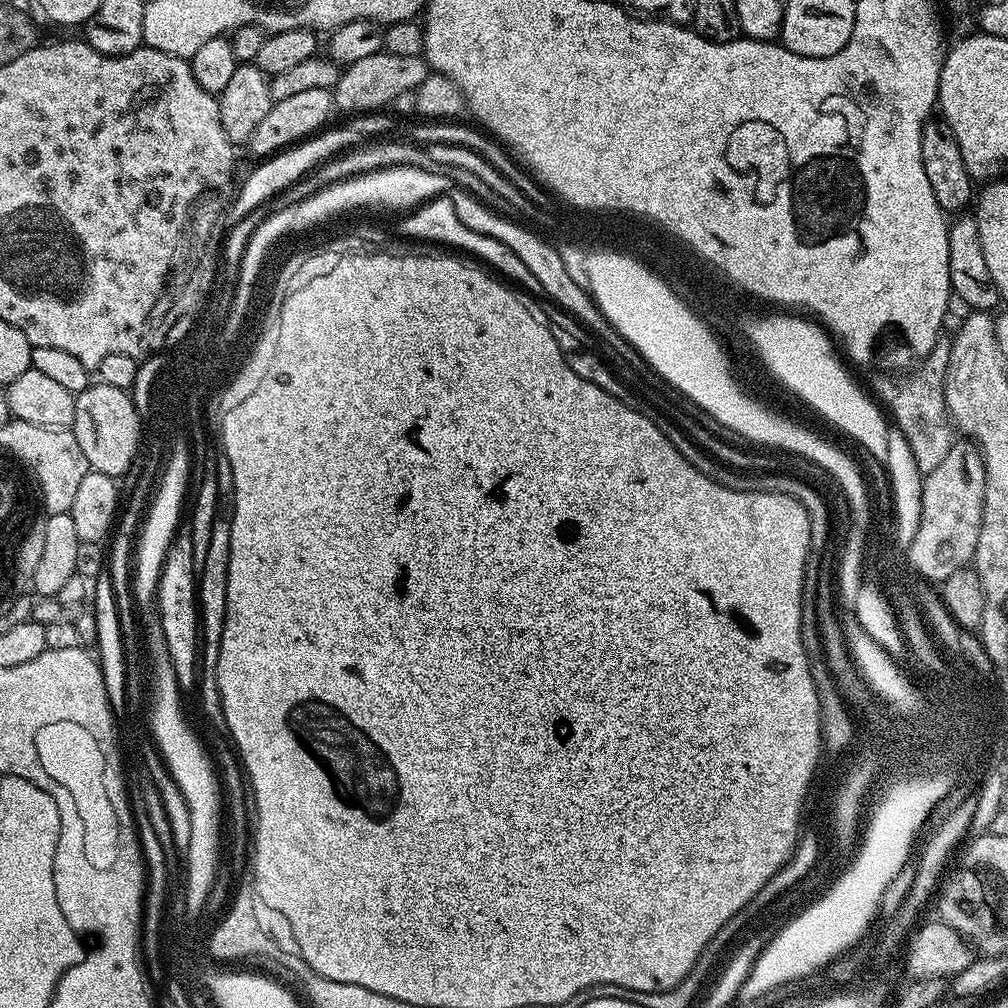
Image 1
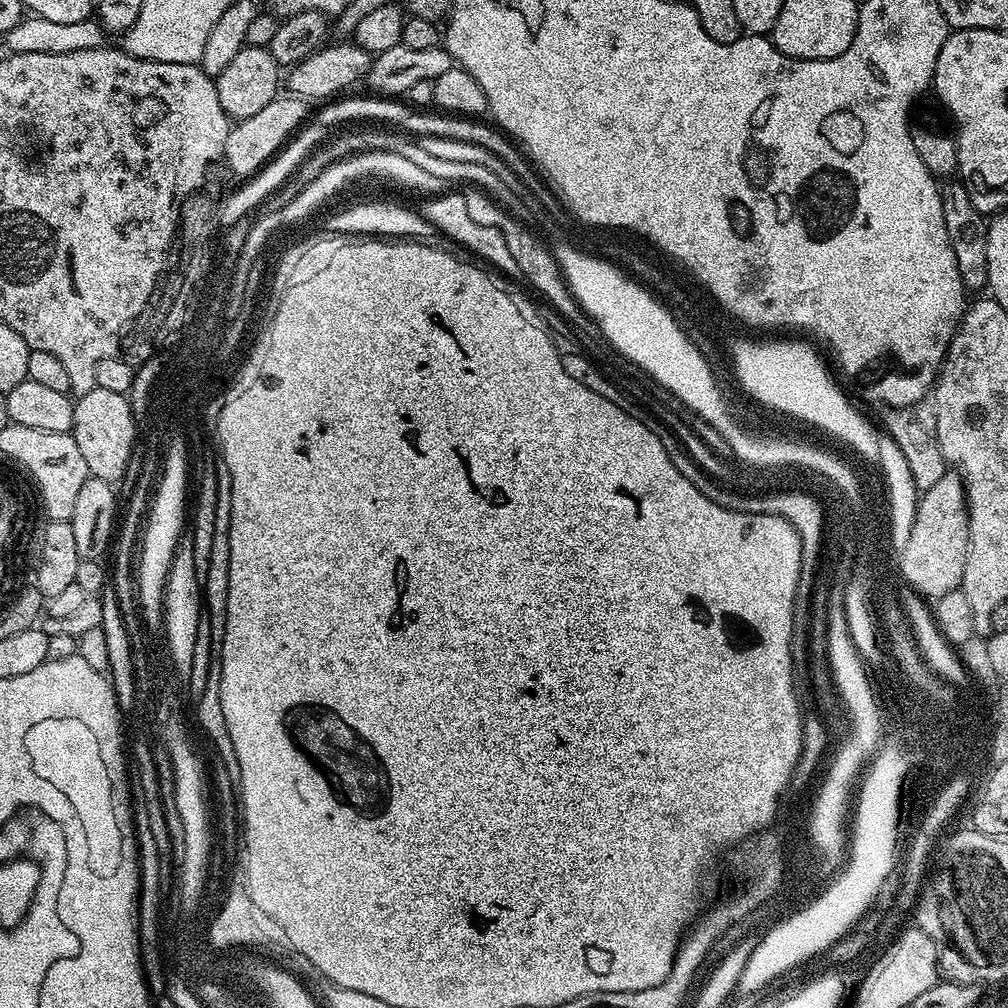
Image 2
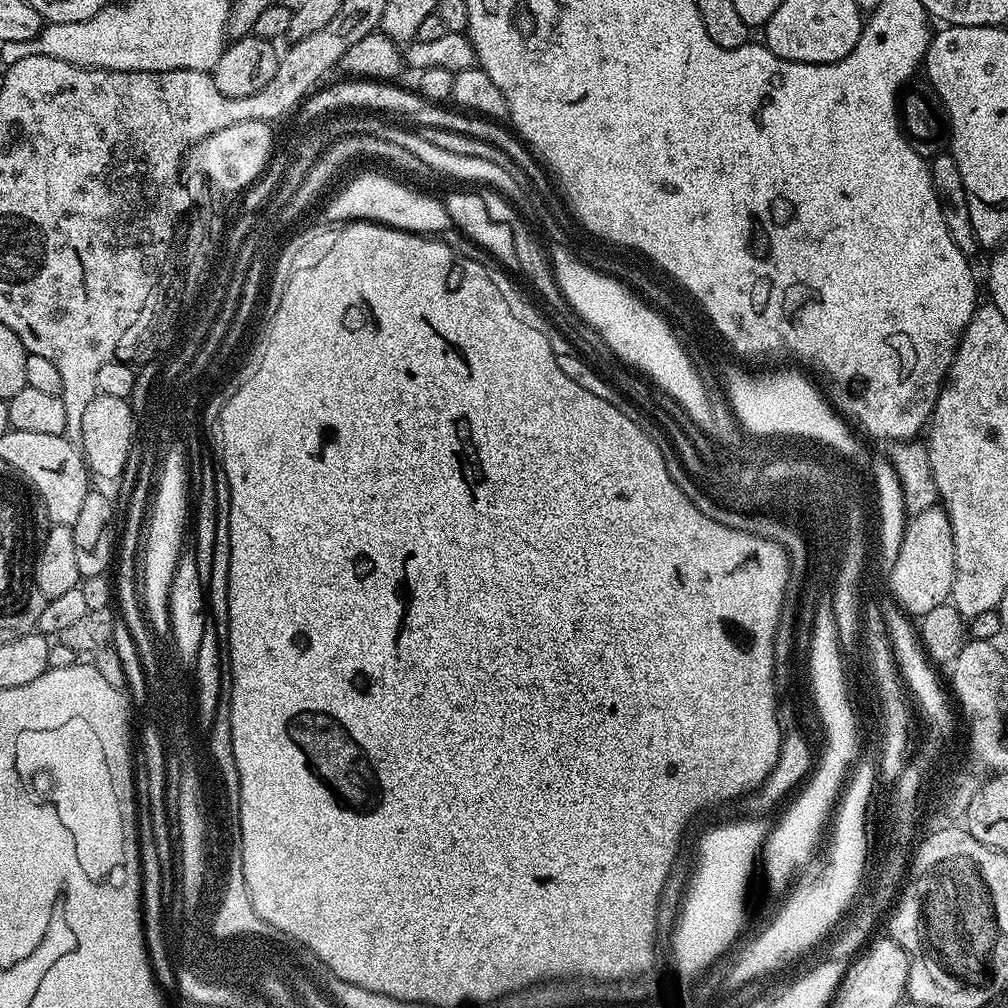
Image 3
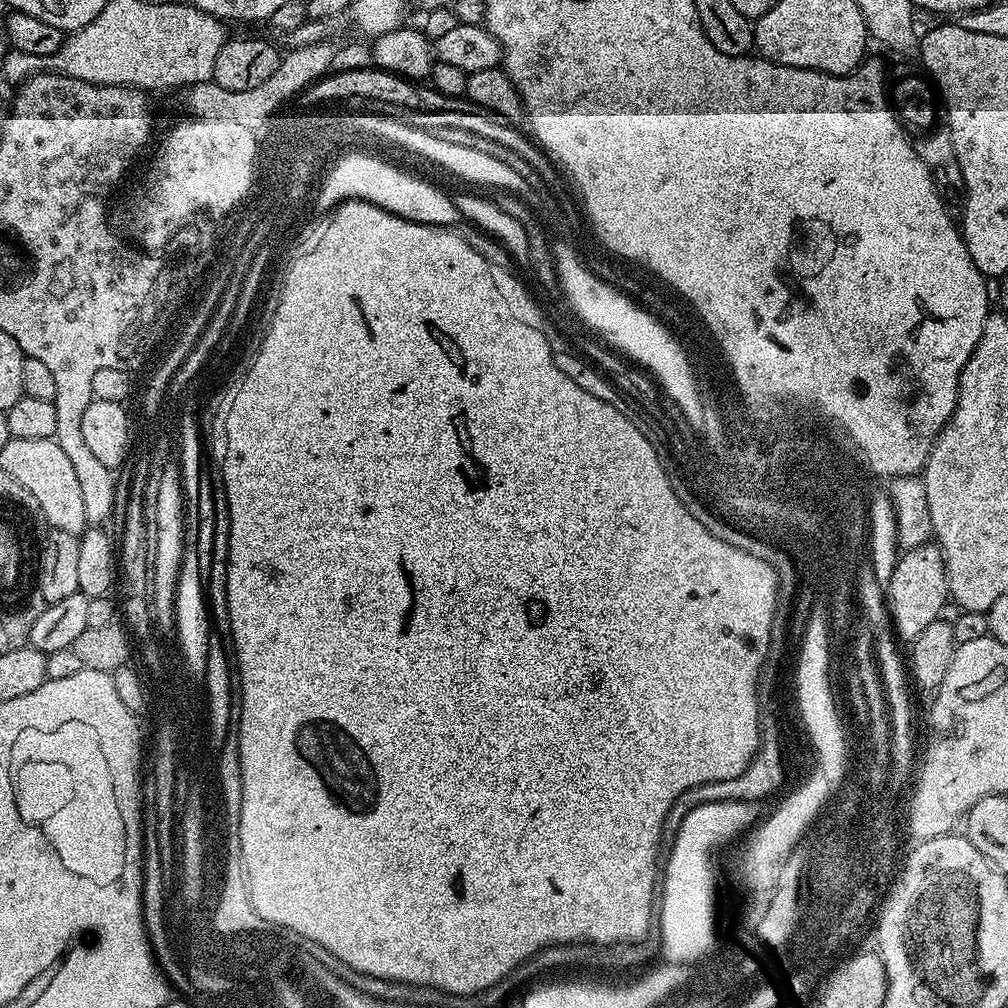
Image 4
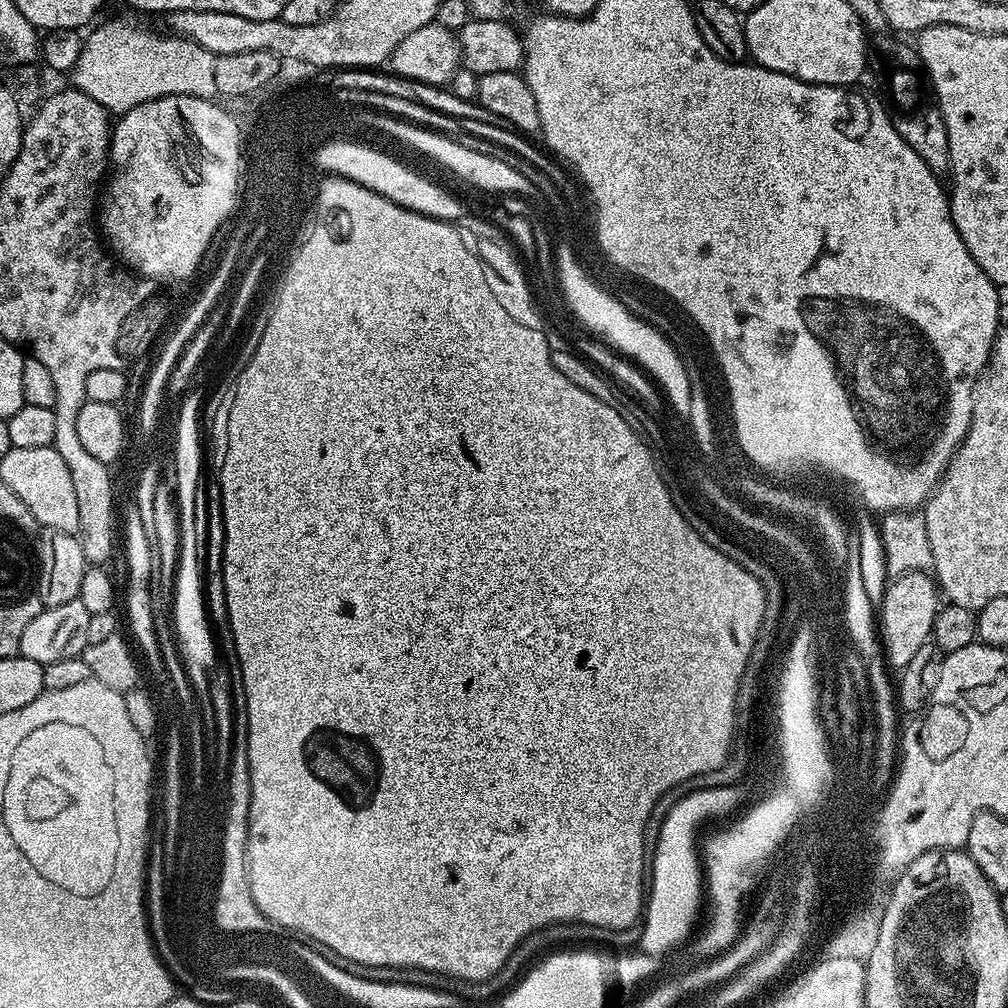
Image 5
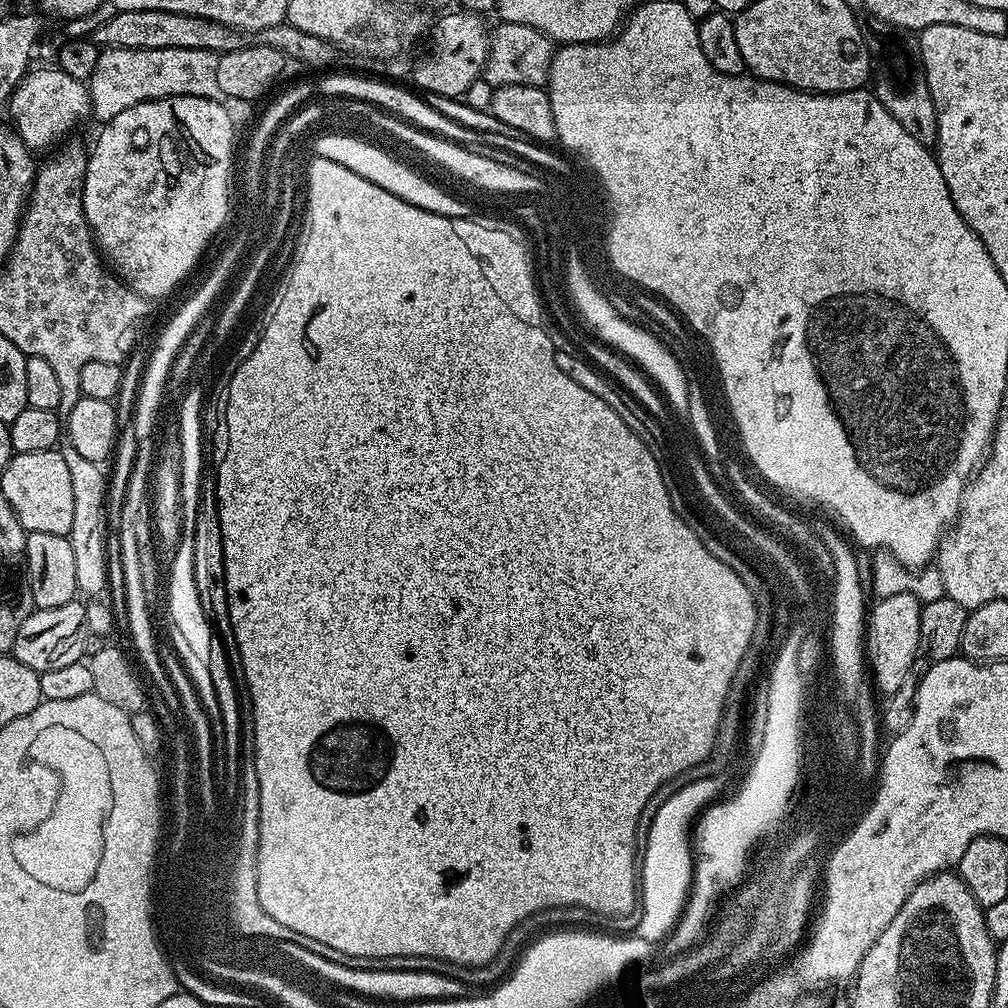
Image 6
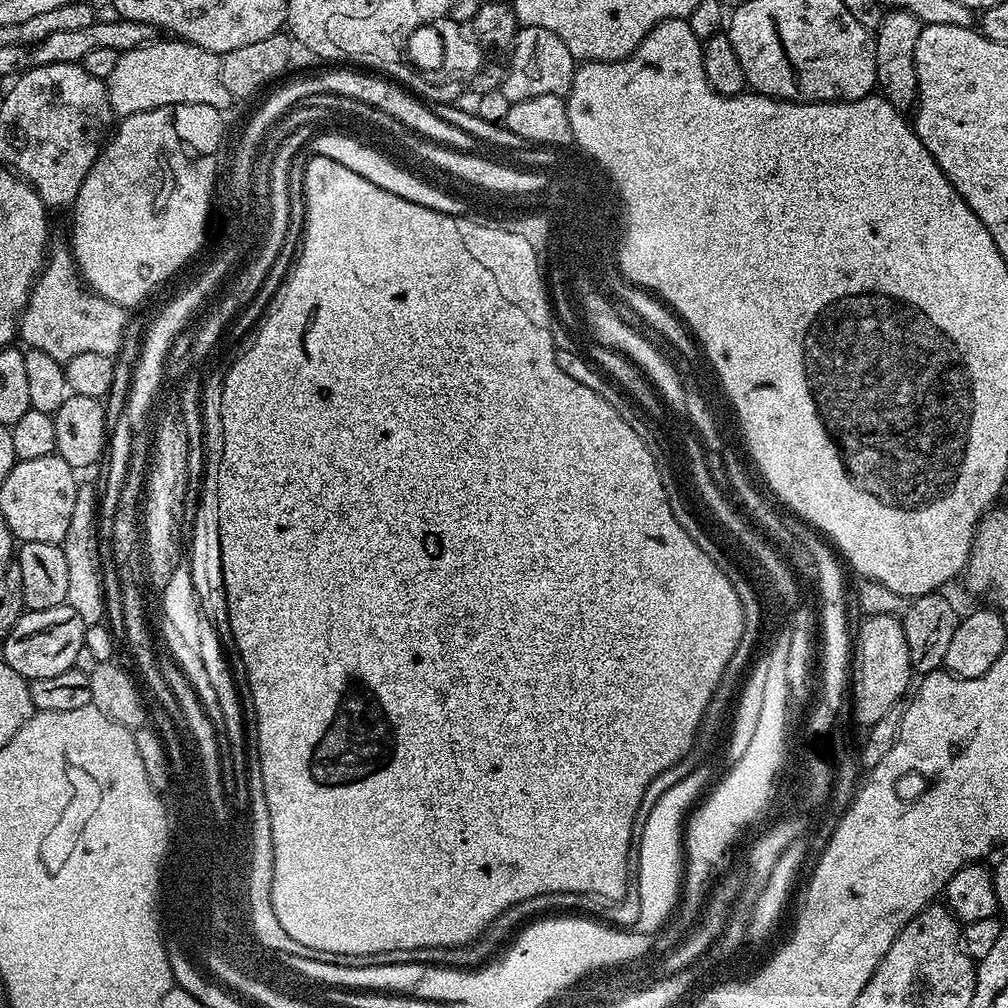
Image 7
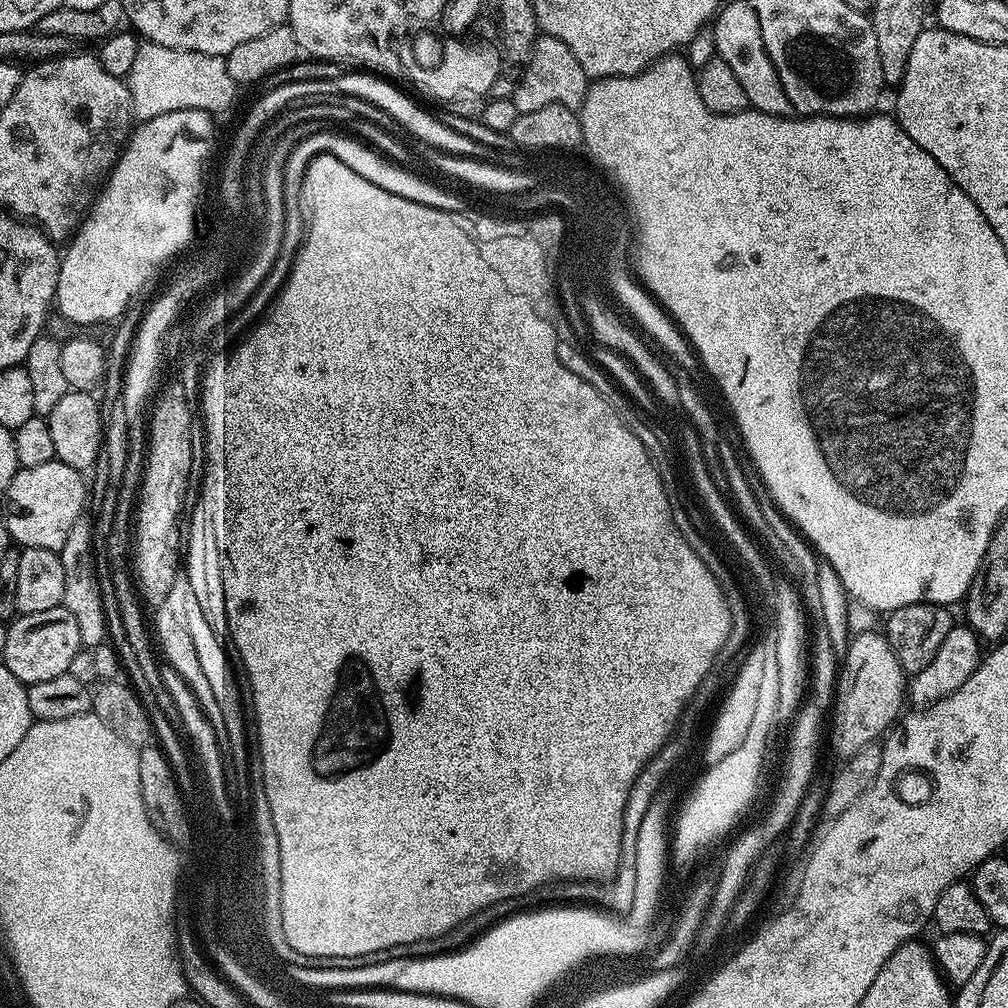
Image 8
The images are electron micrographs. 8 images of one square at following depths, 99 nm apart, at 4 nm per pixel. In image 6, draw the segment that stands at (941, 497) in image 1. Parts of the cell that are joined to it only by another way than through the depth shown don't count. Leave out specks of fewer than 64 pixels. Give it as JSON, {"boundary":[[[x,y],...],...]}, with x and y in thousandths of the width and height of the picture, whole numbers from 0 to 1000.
{"boundary":[[[887,589],[883,593],[864,600],[859,611],[859,630],[857,642],[859,654],[863,660],[865,678],[873,688],[884,688],[895,681],[899,669],[903,669],[903,661],[914,650],[913,646],[913,604],[914,596],[899,589]]]}

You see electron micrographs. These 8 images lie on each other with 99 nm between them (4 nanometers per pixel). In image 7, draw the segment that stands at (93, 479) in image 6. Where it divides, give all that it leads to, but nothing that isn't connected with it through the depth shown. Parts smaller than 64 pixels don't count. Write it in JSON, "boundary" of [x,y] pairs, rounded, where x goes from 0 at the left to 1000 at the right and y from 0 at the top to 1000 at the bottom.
{"boundary":[[[80,479],[75,486],[75,497],[73,498],[73,510],[69,510],[69,522],[65,526],[65,534],[62,537],[62,543],[65,550],[65,565],[69,569],[65,577],[65,597],[81,613],[81,617],[86,621],[88,619],[97,619],[104,614],[104,596],[103,596],[103,568],[101,559],[99,560],[99,540],[95,537],[97,533],[97,488],[89,481]]]}

